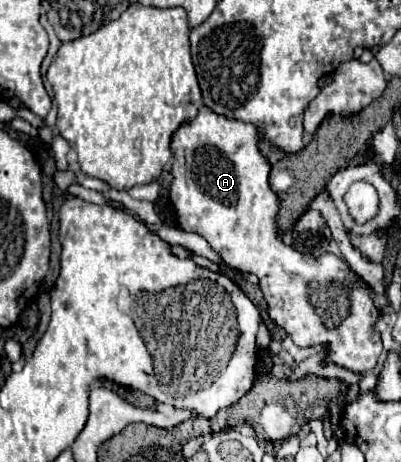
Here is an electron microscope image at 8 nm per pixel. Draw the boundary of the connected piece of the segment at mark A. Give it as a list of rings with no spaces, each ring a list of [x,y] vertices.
[[[201,107],[191,123],[185,123],[177,129],[171,147],[173,147],[171,203],[179,227],[205,237],[211,249],[217,251],[229,267],[259,277],[259,287],[265,295],[269,317],[287,331],[287,335],[293,339],[295,345],[313,347],[321,343],[329,351],[323,365],[335,363],[357,375],[371,371],[377,365],[383,347],[381,347],[381,335],[375,331],[379,309],[373,303],[369,285],[357,273],[353,273],[343,259],[335,257],[333,253],[325,253],[314,258],[309,254],[297,253],[295,249],[291,249],[281,241],[277,233],[279,199],[269,187],[271,167],[257,149],[257,129],[251,123],[233,121],[213,113],[207,107]]]

